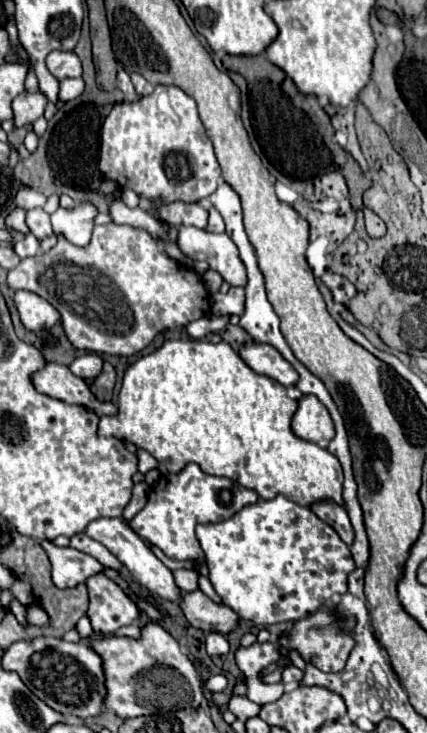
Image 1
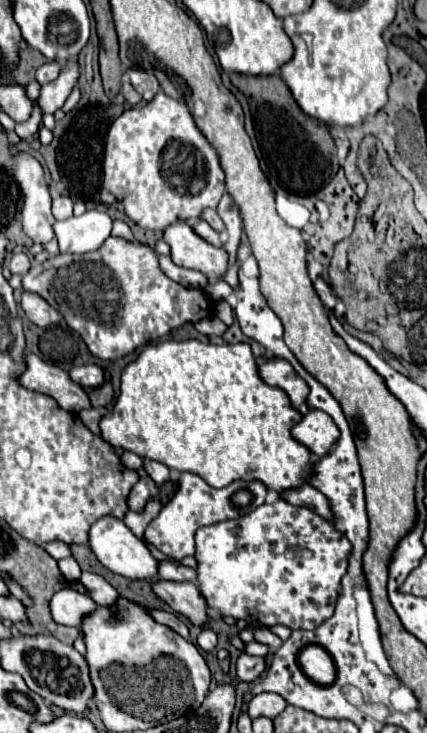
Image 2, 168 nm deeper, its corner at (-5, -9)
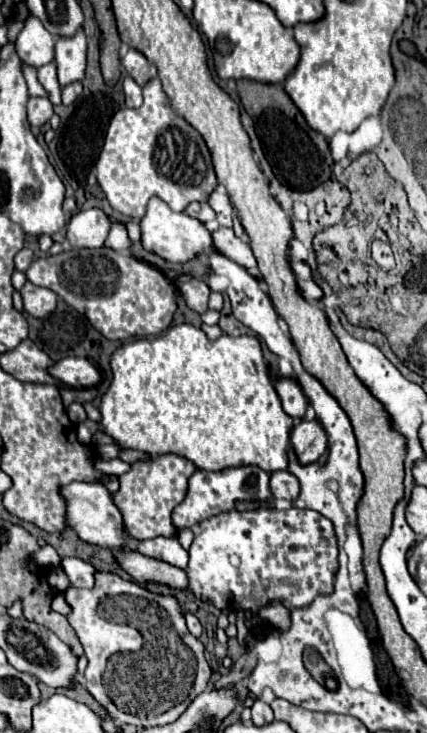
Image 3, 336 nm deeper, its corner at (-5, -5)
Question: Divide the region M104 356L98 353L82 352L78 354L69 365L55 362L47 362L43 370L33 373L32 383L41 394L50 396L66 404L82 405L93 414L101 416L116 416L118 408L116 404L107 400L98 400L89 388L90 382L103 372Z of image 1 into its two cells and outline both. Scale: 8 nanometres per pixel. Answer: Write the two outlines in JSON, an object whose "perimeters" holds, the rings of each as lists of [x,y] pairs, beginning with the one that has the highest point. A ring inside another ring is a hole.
{"perimeters":[[[[82,352],[73,359],[69,367],[75,376],[91,382],[103,372],[104,360],[104,356],[98,353]]],[[[47,362],[43,370],[33,373],[32,383],[41,394],[66,404],[85,406],[99,417],[118,414],[117,405],[111,401],[98,400],[89,388],[90,382],[75,376],[69,365]]]]}

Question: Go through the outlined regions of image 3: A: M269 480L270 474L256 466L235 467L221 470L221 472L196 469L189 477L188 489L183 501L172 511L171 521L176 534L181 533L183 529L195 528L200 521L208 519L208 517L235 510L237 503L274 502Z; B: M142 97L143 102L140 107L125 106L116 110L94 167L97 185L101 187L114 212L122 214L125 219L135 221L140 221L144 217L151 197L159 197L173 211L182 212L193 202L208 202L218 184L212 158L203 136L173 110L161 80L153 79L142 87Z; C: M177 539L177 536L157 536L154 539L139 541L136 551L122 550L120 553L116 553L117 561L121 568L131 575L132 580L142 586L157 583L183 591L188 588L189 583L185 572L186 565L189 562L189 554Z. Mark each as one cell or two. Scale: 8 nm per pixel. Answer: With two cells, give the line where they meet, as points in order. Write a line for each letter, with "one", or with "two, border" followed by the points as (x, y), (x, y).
A: one
B: one
C: two, border (136, 551), (138, 550), (147, 556), (164, 560), (184, 570)

